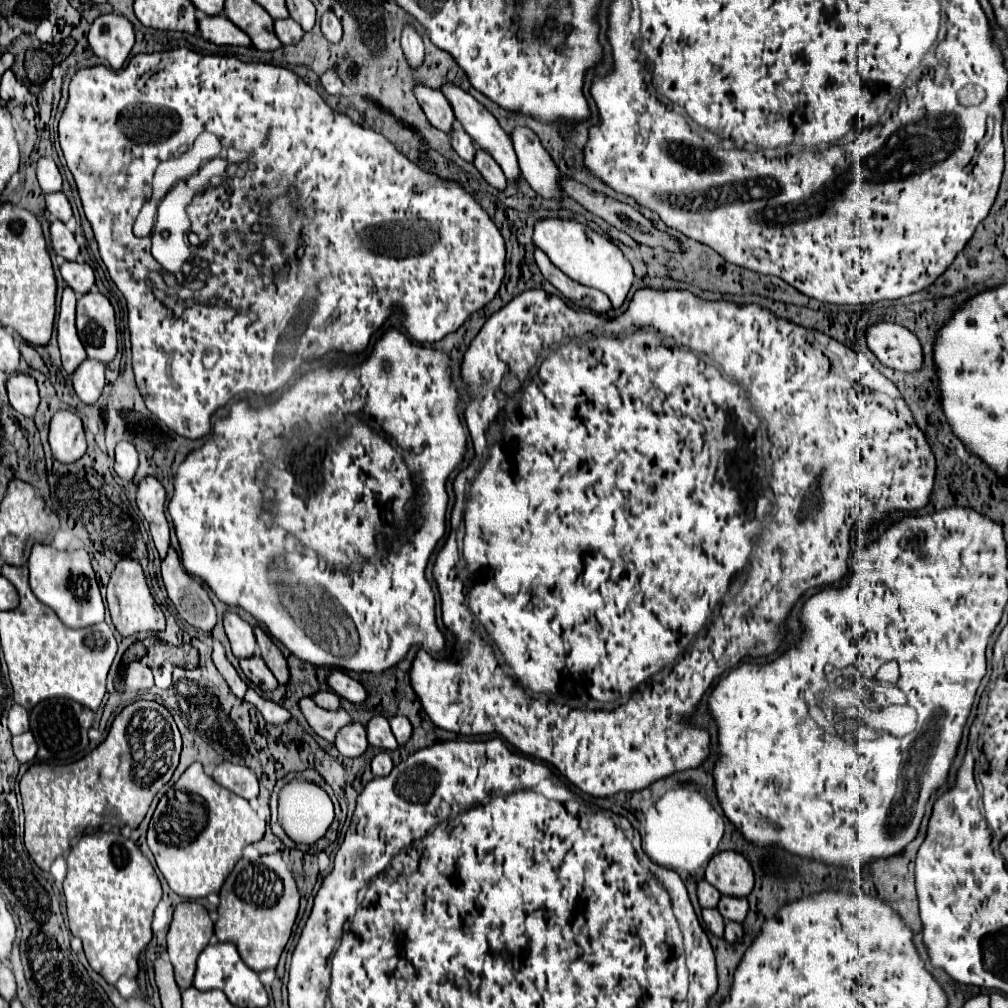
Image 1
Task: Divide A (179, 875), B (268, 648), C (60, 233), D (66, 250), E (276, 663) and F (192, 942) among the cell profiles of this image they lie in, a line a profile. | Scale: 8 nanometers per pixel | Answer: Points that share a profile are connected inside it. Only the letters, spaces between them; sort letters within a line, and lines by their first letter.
A
B E
C D
F

